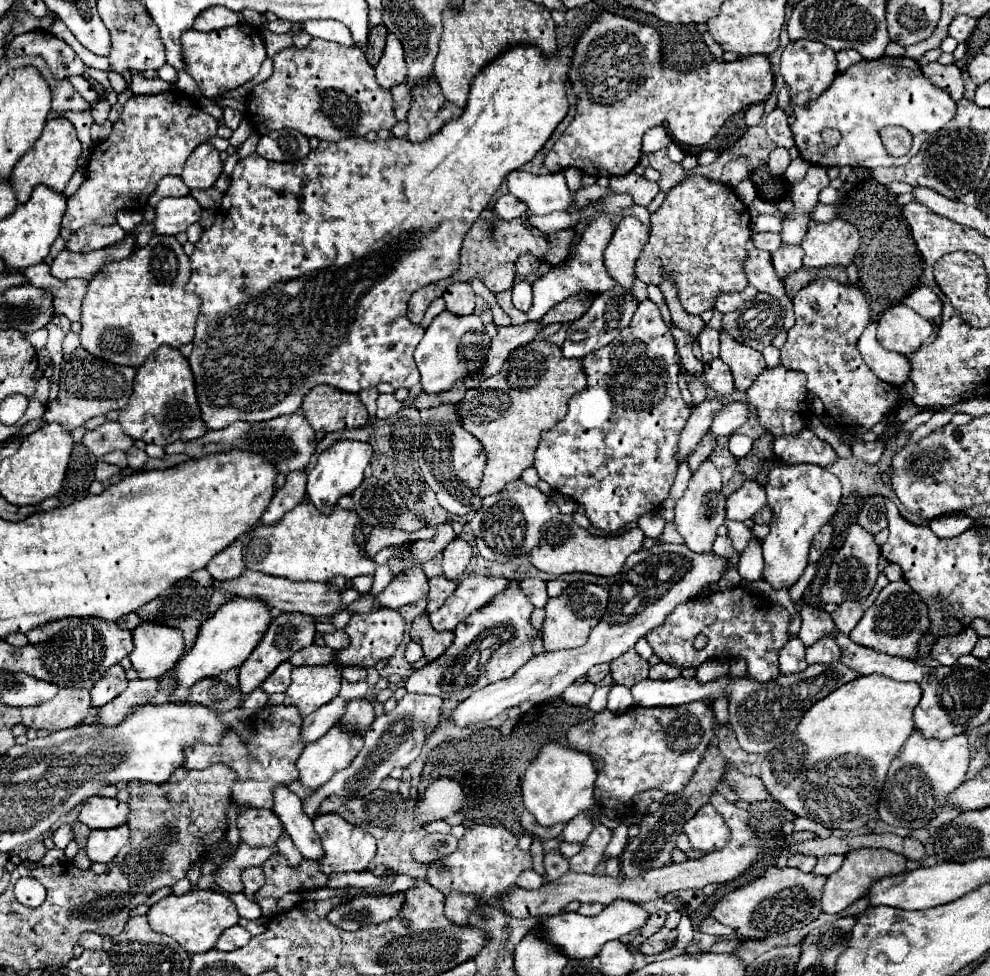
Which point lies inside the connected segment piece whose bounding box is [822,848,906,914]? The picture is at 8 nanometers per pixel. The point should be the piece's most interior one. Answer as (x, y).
(846, 885)

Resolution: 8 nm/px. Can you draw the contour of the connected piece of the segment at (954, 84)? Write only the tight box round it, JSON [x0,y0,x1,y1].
[922,62,964,102]

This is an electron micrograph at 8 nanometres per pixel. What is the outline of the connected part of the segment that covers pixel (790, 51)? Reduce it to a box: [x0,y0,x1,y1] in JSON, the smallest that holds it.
[780,40,838,104]

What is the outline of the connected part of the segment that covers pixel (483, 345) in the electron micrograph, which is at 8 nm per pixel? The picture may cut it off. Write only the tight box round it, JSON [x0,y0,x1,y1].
[414,310,490,394]

